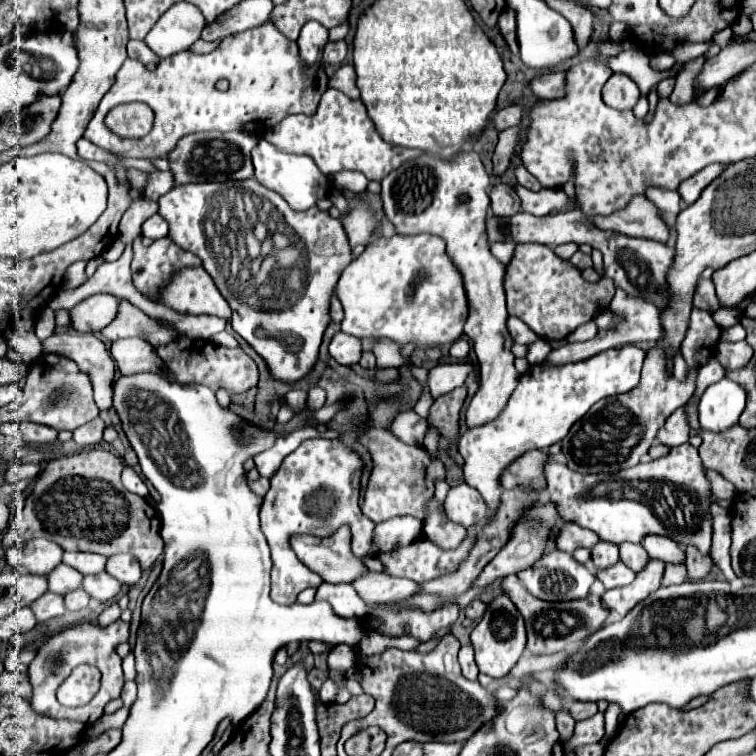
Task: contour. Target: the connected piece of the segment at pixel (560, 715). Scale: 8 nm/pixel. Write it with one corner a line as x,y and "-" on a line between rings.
558,710
556,712
556,726
558,726
558,732
560,732
562,740
568,740
572,736
574,724
576,724
576,720
570,716
568,710

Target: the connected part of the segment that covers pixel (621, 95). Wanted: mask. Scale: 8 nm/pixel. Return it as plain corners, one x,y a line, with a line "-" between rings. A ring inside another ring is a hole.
612,74
602,88
602,100
616,110
630,110
640,98
640,90
626,74

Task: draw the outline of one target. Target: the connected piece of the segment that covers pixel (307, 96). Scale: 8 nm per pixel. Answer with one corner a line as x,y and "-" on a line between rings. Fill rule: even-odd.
270,22
236,36
224,38
222,44
204,56
188,50
162,60
156,70
148,70
142,62
128,58
118,70
114,86
96,108
84,138
96,146
104,146
116,156
134,158
166,158
176,142
192,132
202,130
248,130
252,134
266,132
290,114
312,116
320,96
328,88
328,76
322,64
304,66
298,56
296,42
282,36
-
218,80
228,80
228,90
218,90
-
124,102
144,102
156,114
150,134
138,140
120,138
104,124
112,106

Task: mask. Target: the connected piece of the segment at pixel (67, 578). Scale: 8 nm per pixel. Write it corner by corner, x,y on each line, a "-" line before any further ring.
58,564
58,566
46,576
46,580
48,580
48,590
54,592
54,594
60,594
60,596
64,596
64,594
68,594
68,592
80,588
80,580
82,580
82,578
84,578
84,576
82,576
80,572
76,572
72,566
66,566
66,564

